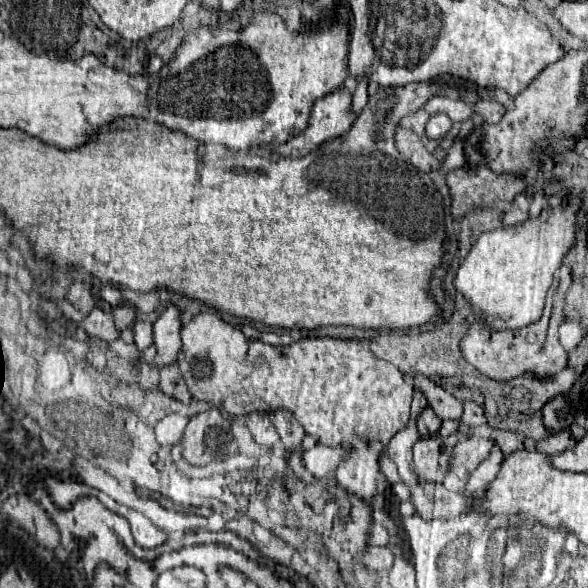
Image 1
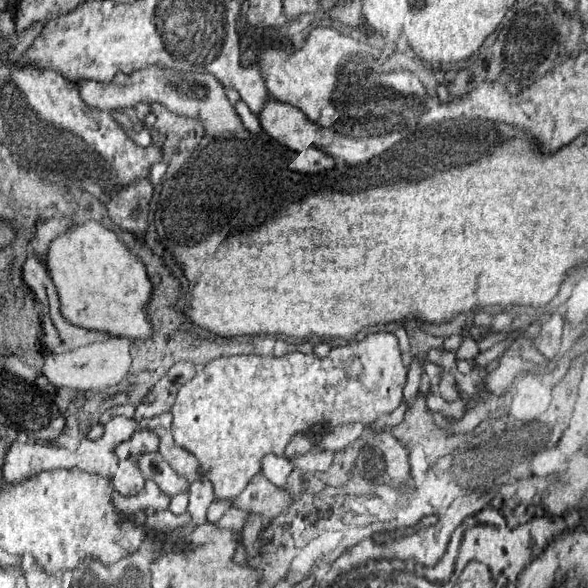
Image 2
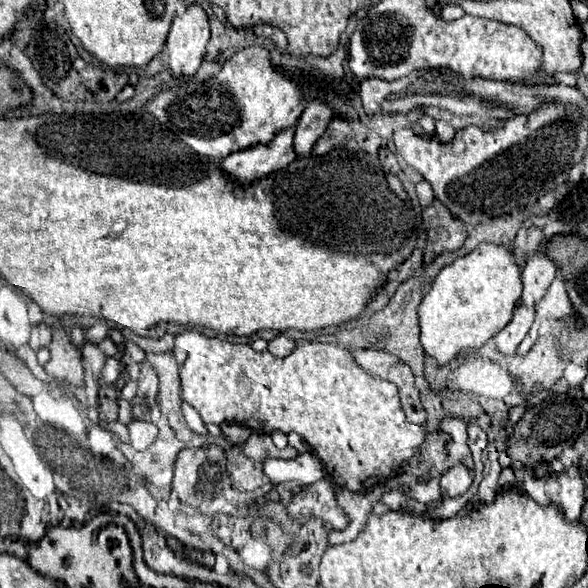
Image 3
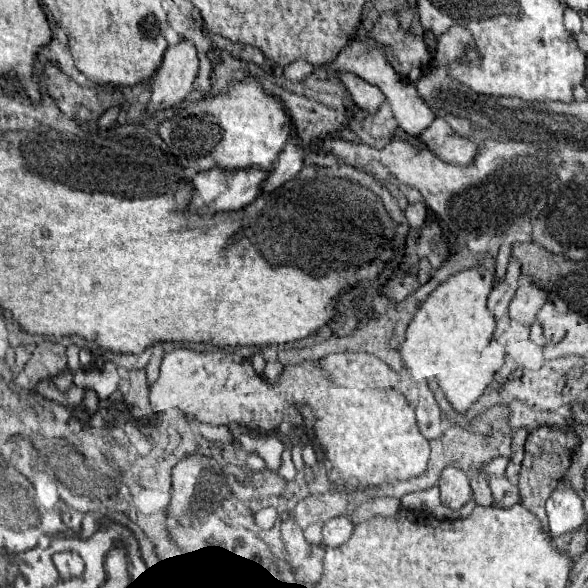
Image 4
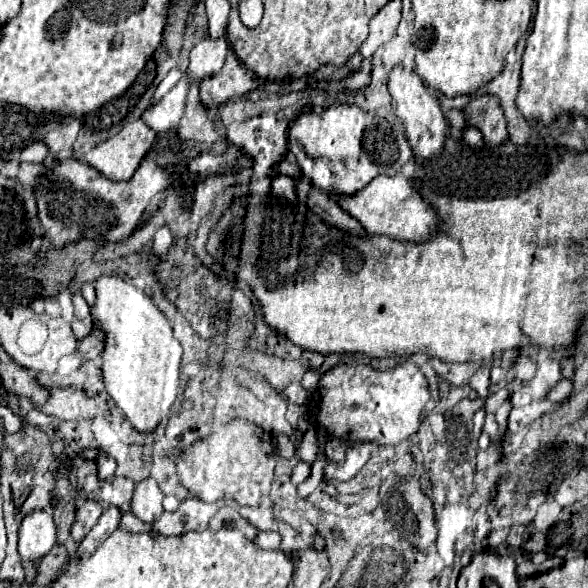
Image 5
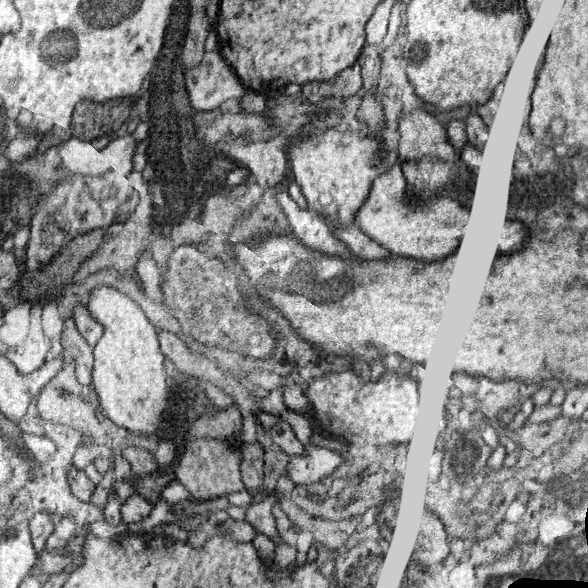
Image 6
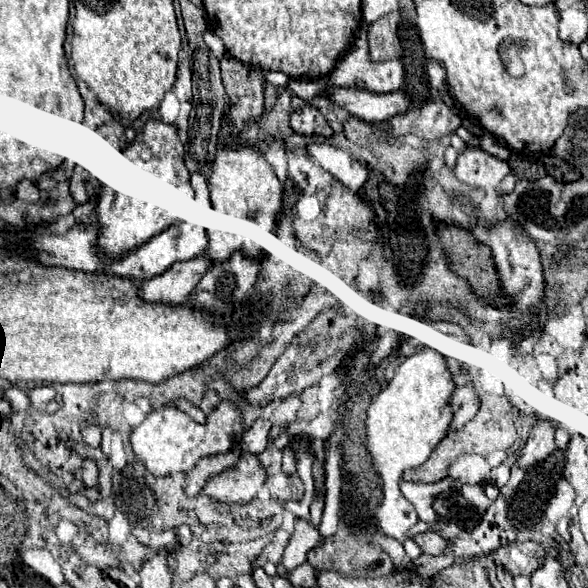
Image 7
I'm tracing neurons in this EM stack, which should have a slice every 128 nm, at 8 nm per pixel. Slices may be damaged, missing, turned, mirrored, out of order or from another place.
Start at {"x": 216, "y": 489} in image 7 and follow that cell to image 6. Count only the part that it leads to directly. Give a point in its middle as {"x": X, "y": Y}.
{"x": 282, "y": 434}

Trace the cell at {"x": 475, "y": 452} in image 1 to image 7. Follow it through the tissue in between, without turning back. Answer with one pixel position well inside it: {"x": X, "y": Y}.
{"x": 431, "y": 542}

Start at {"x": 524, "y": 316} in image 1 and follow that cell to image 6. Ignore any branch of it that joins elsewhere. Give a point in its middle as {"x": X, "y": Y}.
{"x": 128, "y": 375}

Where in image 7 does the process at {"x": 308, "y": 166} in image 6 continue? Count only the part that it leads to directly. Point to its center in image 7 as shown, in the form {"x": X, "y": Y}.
{"x": 245, "y": 195}

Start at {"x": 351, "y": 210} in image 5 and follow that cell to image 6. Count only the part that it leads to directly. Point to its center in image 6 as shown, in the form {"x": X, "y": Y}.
{"x": 423, "y": 230}

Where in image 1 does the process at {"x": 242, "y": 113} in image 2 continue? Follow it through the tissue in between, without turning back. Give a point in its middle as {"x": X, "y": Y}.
{"x": 361, "y": 94}

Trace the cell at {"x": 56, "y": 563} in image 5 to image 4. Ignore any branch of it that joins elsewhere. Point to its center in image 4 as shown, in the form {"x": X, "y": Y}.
{"x": 576, "y": 542}

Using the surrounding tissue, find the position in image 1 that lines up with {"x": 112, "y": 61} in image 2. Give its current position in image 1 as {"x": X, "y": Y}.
{"x": 480, "y": 69}

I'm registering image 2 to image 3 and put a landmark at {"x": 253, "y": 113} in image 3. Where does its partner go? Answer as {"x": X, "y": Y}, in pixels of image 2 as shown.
{"x": 331, "y": 107}

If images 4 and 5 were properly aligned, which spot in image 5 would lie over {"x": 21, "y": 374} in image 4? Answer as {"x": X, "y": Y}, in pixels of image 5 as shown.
{"x": 554, "y": 371}

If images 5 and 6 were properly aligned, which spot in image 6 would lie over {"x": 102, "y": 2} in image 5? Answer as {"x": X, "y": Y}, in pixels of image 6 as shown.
{"x": 95, "y": 3}

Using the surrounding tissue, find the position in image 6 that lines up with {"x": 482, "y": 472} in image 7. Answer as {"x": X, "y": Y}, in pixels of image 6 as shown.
{"x": 82, "y": 455}

